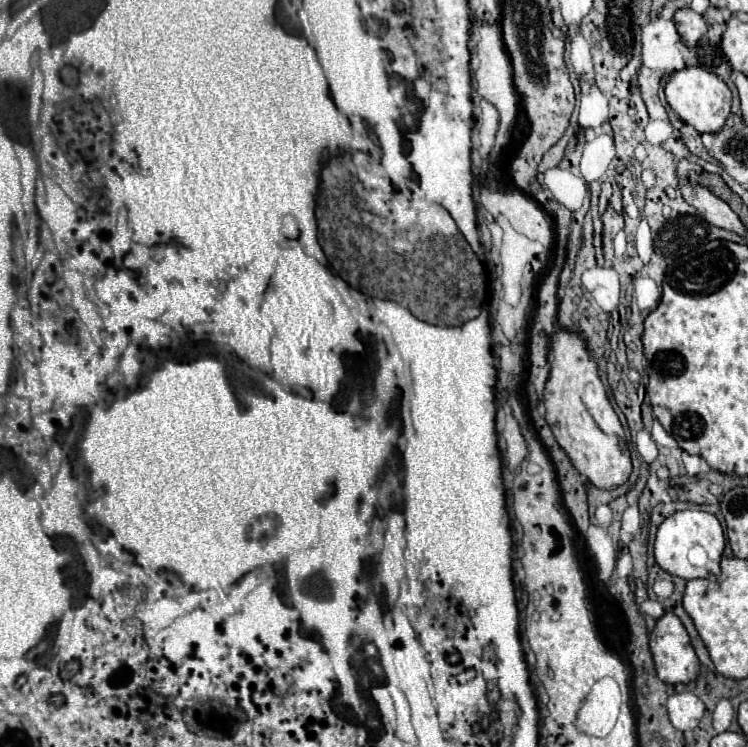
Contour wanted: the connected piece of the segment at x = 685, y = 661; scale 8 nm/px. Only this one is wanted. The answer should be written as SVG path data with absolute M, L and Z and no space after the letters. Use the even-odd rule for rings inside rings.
M665 612L651 632L651 652L657 676L665 684L687 684L699 674L699 658L691 646L691 638L673 612Z

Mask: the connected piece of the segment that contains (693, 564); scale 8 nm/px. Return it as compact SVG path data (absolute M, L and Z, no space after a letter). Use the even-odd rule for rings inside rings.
M703 510L675 512L663 520L655 540L655 560L671 576L685 580L717 576L721 572L721 556L725 548L725 534L719 520Z

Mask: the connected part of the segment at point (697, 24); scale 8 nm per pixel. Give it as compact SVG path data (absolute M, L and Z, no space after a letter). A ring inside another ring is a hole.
M683 8L683 10L677 10L675 12L675 26L677 26L677 32L683 40L685 46L695 46L699 42L699 38L707 32L707 24L703 20L703 16L695 14L691 8Z

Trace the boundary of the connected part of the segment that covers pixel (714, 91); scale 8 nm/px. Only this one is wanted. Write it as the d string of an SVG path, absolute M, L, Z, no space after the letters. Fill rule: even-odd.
M685 68L681 72L673 72L669 82L665 84L665 96L667 96L669 106L679 114L679 118L685 124L695 126L701 134L719 132L731 114L729 86L719 76L715 76L703 68Z

